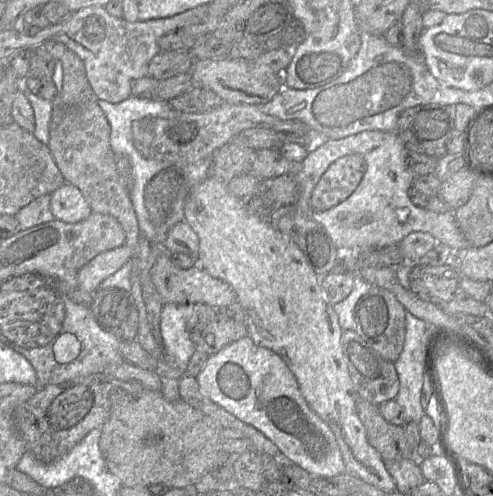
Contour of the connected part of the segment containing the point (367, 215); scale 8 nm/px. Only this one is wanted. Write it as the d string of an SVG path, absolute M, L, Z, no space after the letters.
M368 130L338 140L328 139L309 151L302 168L293 174L300 188L294 205L302 214L321 224L337 248L365 251L398 245L411 232L428 232L437 242L448 245L453 251L467 248L469 244L453 212L433 212L411 201L408 190L415 177L407 169L407 153L396 132Z

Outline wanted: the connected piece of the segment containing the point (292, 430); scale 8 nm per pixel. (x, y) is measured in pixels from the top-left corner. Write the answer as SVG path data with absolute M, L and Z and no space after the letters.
M248 335L210 355L196 379L206 397L269 438L281 451L284 461L297 464L312 476L334 477L345 472L345 465L333 432L310 409L285 361L272 350L256 345Z

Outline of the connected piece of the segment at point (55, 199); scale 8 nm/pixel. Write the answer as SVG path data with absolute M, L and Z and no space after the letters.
M69 182L51 194L50 207L54 218L66 223L80 222L92 213L81 191Z

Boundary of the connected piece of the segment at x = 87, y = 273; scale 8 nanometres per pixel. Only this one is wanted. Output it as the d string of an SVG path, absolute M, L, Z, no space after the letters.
M123 244L98 254L79 270L79 287L94 293L103 280L118 271L136 253L137 248Z

